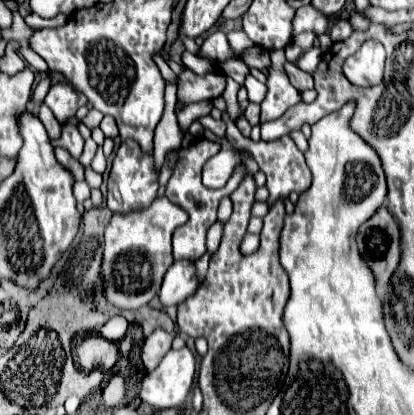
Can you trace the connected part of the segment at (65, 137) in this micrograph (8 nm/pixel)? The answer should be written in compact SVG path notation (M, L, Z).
M75 118L75 120L71 120L71 124L61 126L61 138L53 142L55 146L67 148L73 154L73 158L79 158L81 152L83 152L83 138L81 138L81 134L77 130L77 124L79 124L79 120Z

